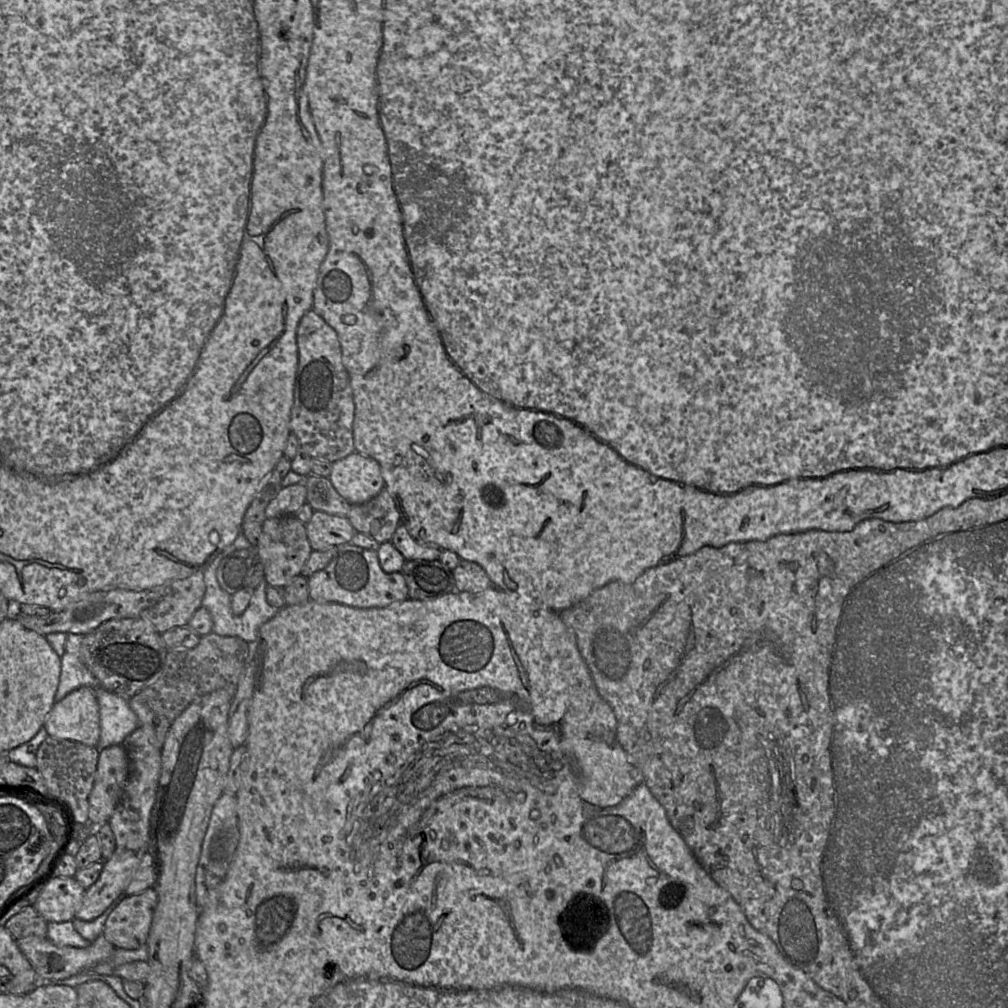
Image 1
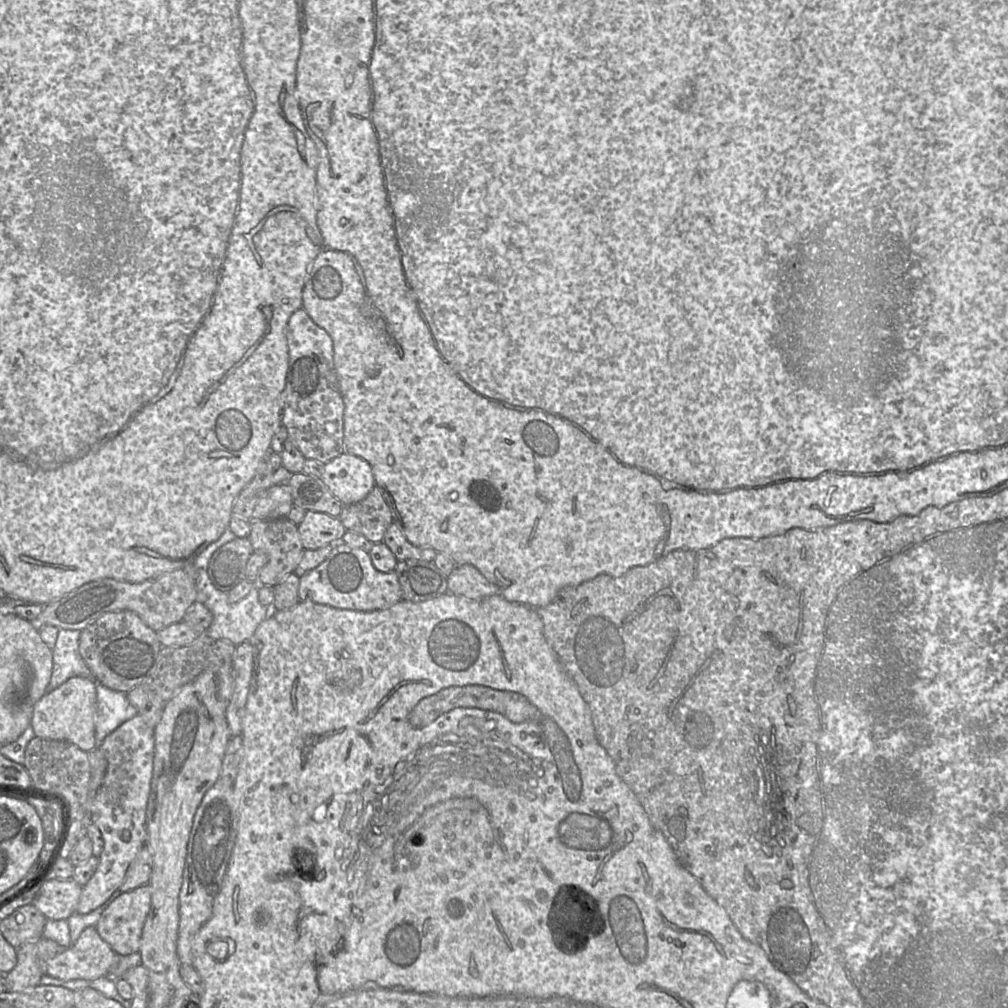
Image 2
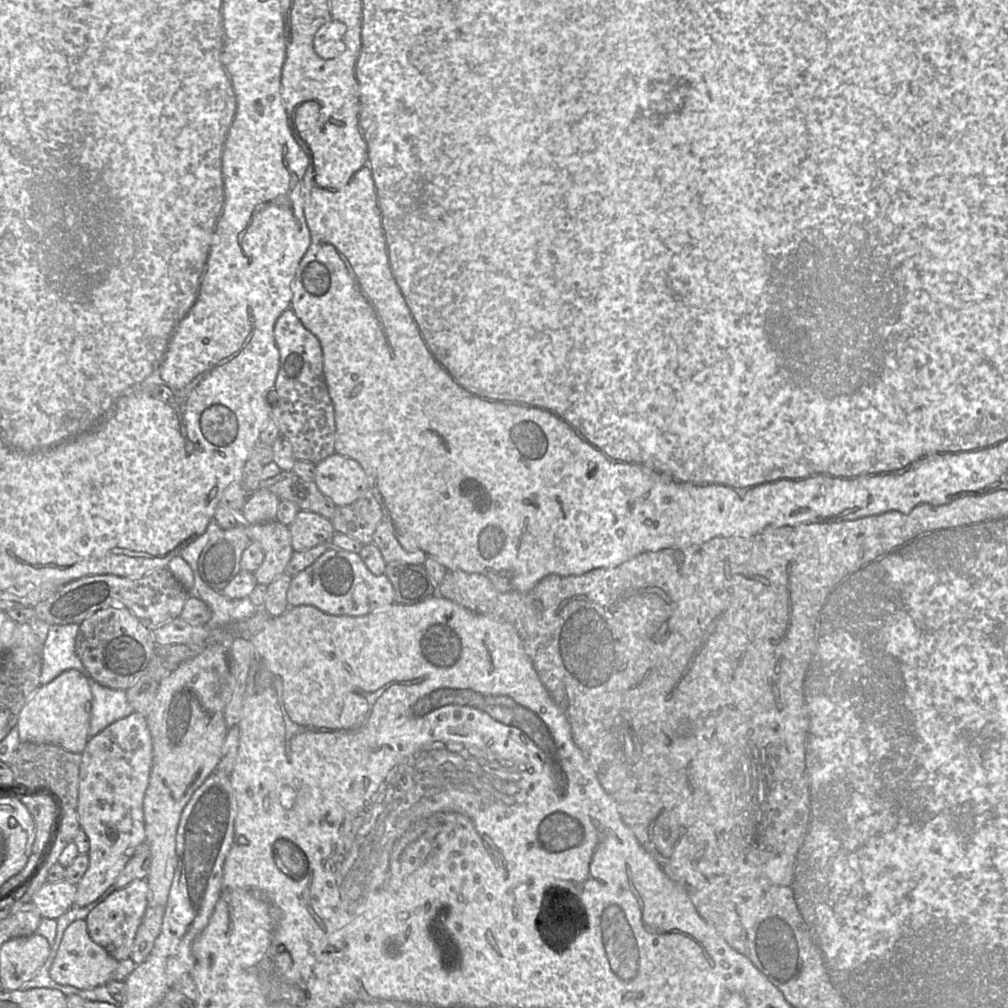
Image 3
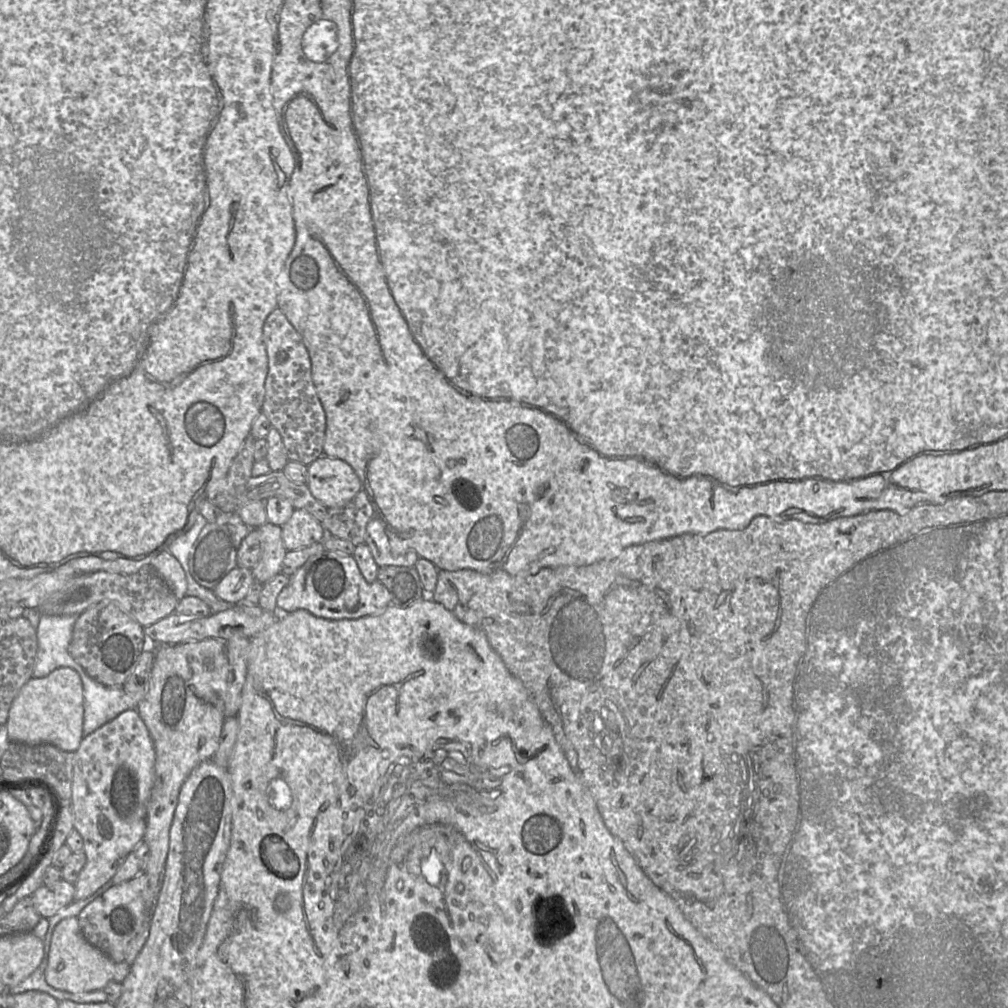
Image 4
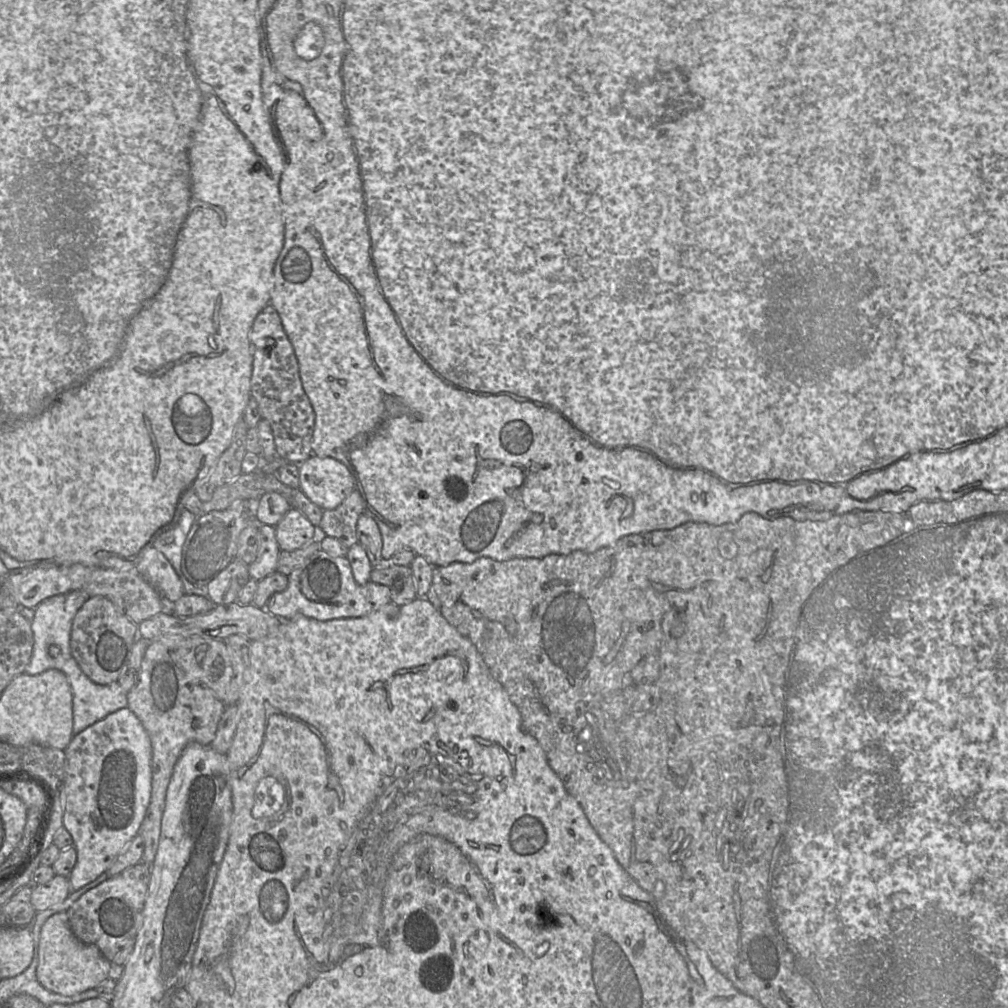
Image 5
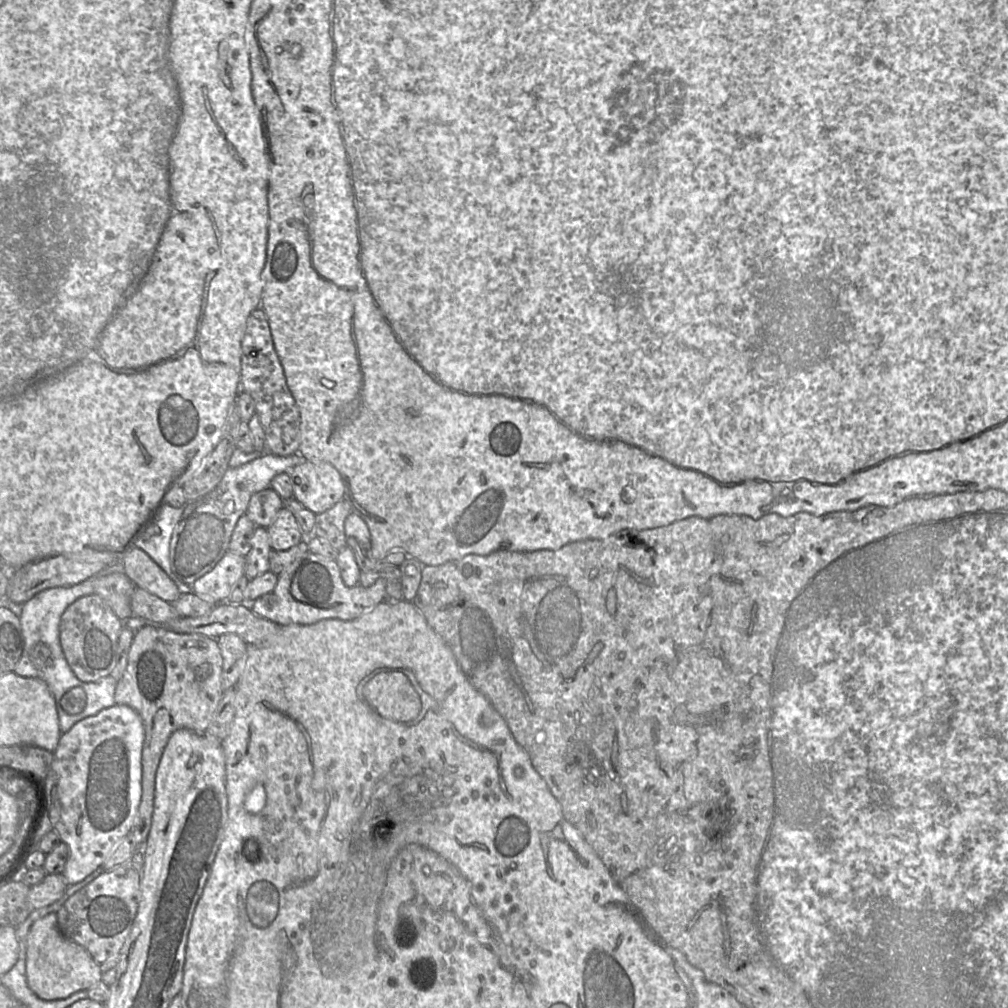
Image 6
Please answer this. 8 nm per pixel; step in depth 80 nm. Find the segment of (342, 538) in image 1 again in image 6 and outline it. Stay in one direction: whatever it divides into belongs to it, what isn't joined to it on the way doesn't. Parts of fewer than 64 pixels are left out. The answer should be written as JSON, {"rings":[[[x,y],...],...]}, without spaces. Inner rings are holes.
{"rings":[[[283,507],[276,515],[274,522],[267,527],[269,543],[272,550],[288,550],[305,540],[293,513]]]}

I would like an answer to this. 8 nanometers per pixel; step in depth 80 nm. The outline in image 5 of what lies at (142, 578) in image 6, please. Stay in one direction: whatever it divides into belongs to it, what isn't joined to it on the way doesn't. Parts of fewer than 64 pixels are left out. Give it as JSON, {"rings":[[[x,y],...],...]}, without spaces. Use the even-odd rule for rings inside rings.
{"rings":[[[151,545],[140,551],[134,569],[161,594],[167,605],[185,595],[183,583],[171,563]]]}

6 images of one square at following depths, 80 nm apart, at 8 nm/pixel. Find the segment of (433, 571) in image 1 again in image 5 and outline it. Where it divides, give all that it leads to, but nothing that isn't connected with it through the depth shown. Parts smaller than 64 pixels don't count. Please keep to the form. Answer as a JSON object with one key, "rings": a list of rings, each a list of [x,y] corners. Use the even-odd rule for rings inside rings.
{"rings":[[[410,566],[375,567],[371,571],[370,581],[387,586],[393,604],[405,605],[417,597]]]}

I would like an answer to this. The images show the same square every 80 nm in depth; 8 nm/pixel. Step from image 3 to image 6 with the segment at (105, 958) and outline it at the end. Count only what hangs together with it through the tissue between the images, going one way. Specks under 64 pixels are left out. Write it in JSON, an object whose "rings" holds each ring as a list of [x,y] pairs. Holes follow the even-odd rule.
{"rings":[[[49,913],[31,925],[26,936],[25,967],[29,988],[44,1000],[67,998],[80,990],[88,990],[103,974],[100,964],[84,947],[61,933],[56,913]]]}

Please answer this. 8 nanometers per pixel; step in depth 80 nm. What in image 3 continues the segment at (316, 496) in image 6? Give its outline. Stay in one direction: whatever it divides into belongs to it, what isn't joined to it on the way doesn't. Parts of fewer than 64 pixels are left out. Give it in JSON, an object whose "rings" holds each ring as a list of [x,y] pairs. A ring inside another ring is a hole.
{"rings":[[[336,453],[316,464],[314,482],[336,506],[349,505],[369,491],[361,465]]]}

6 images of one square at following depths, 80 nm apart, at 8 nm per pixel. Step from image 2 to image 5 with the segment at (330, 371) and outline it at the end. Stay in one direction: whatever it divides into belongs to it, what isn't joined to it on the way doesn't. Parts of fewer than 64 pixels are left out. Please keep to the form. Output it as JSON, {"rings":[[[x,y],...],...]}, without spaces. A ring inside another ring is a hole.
{"rings":[[[267,305],[256,316],[250,331],[250,342],[253,347],[251,397],[257,401],[262,418],[272,429],[278,456],[300,464],[313,455],[311,442],[315,413],[302,386],[293,346],[273,306]]]}

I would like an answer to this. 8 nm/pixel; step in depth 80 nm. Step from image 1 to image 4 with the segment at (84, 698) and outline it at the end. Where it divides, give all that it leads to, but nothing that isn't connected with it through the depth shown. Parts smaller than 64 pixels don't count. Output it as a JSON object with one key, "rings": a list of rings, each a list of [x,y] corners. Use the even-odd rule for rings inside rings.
{"rings":[[[62,667],[42,678],[31,678],[19,691],[9,710],[4,728],[11,742],[52,744],[63,751],[76,752],[83,734],[84,696],[79,674]]]}

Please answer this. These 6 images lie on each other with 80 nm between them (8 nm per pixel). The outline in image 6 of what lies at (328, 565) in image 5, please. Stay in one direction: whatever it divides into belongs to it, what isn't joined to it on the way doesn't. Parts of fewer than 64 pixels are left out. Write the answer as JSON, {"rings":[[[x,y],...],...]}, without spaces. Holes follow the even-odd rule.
{"rings":[[[310,552],[296,559],[277,576],[278,580],[274,590],[269,594],[257,598],[249,603],[249,605],[256,615],[280,626],[290,624],[310,625],[323,619],[352,620],[386,601],[386,583],[383,579],[379,579],[367,587],[362,587],[359,584],[354,587],[348,587],[342,580],[336,560],[327,559]]]}

